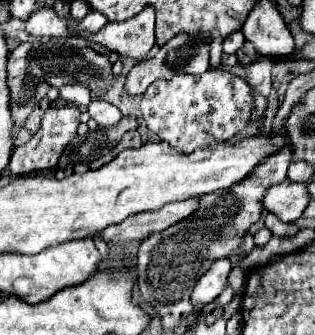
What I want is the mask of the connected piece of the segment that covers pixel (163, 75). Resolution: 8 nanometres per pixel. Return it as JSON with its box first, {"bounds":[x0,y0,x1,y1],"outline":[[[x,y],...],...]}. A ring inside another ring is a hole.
{"bounds":[126,31,210,95],"outline":[[[186,31],[174,35],[174,39],[170,39],[168,43],[164,43],[160,47],[160,53],[156,53],[156,57],[144,59],[132,67],[132,71],[126,77],[126,93],[142,95],[148,89],[148,85],[158,79],[170,79],[178,73],[196,73],[198,75],[198,73],[208,71],[208,55],[210,55],[208,47],[210,47],[210,37],[188,35]]]}

